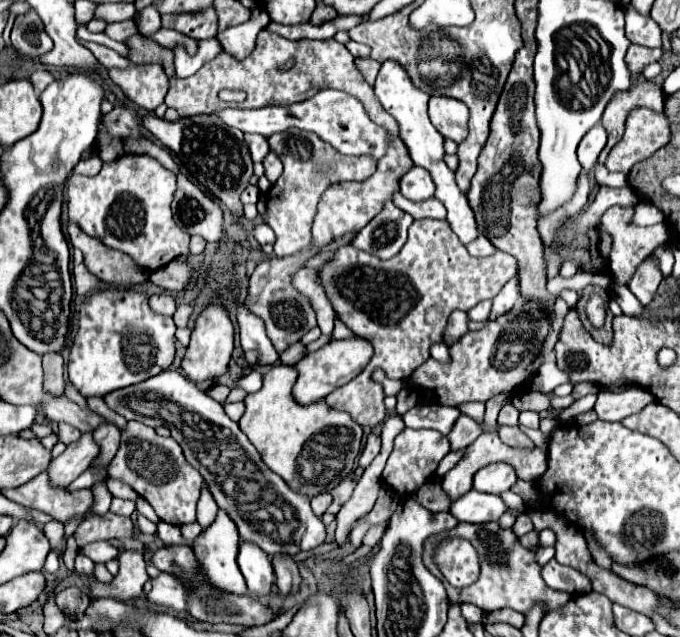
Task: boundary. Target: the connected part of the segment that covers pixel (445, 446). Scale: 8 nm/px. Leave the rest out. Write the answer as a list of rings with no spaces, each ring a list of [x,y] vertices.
[[[405,428],[395,438],[395,448],[387,460],[387,466],[383,470],[383,482],[387,482],[389,488],[393,488],[397,494],[413,494],[421,484],[425,484],[437,470],[443,456],[447,456],[451,450],[447,436],[441,436],[437,430],[413,430]]]

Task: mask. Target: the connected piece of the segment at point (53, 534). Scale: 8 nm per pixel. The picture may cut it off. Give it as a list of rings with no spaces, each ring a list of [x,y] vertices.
[[[51,520],[51,522],[47,522],[43,526],[43,530],[45,530],[45,536],[49,538],[51,546],[63,550],[63,544],[61,544],[61,540],[63,540],[63,524],[57,522],[57,520]]]

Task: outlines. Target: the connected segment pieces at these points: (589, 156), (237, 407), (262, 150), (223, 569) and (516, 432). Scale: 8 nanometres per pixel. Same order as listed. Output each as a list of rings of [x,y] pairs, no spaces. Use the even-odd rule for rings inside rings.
[[[595,124],[583,136],[583,140],[579,142],[579,148],[577,148],[577,156],[579,156],[579,162],[581,162],[581,166],[585,170],[593,168],[593,164],[595,164],[599,152],[603,150],[605,142],[607,142],[607,132],[605,132],[605,128],[601,124]]]
[[[243,401],[223,405],[226,414],[235,422],[238,422],[245,411]]]
[[[245,134],[245,142],[251,150],[251,156],[255,162],[263,162],[263,158],[269,154],[269,144],[263,136],[259,134]]]
[[[219,510],[215,522],[197,536],[193,550],[195,550],[195,558],[199,562],[201,580],[205,584],[209,584],[211,588],[217,588],[221,592],[231,592],[231,594],[239,594],[239,596],[247,594],[243,574],[241,574],[239,566],[237,566],[237,552],[239,552],[237,526],[233,524],[233,520],[223,510]]]
[[[501,426],[499,438],[501,438],[507,446],[513,446],[513,448],[533,448],[533,446],[535,446],[517,426],[515,426],[515,428],[511,428],[511,426]]]

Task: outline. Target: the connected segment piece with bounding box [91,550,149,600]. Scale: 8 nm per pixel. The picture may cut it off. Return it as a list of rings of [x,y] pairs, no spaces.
[[[125,550],[119,554],[119,572],[111,584],[95,582],[91,592],[101,598],[129,600],[141,594],[143,584],[149,580],[145,572],[145,560],[137,550]]]

